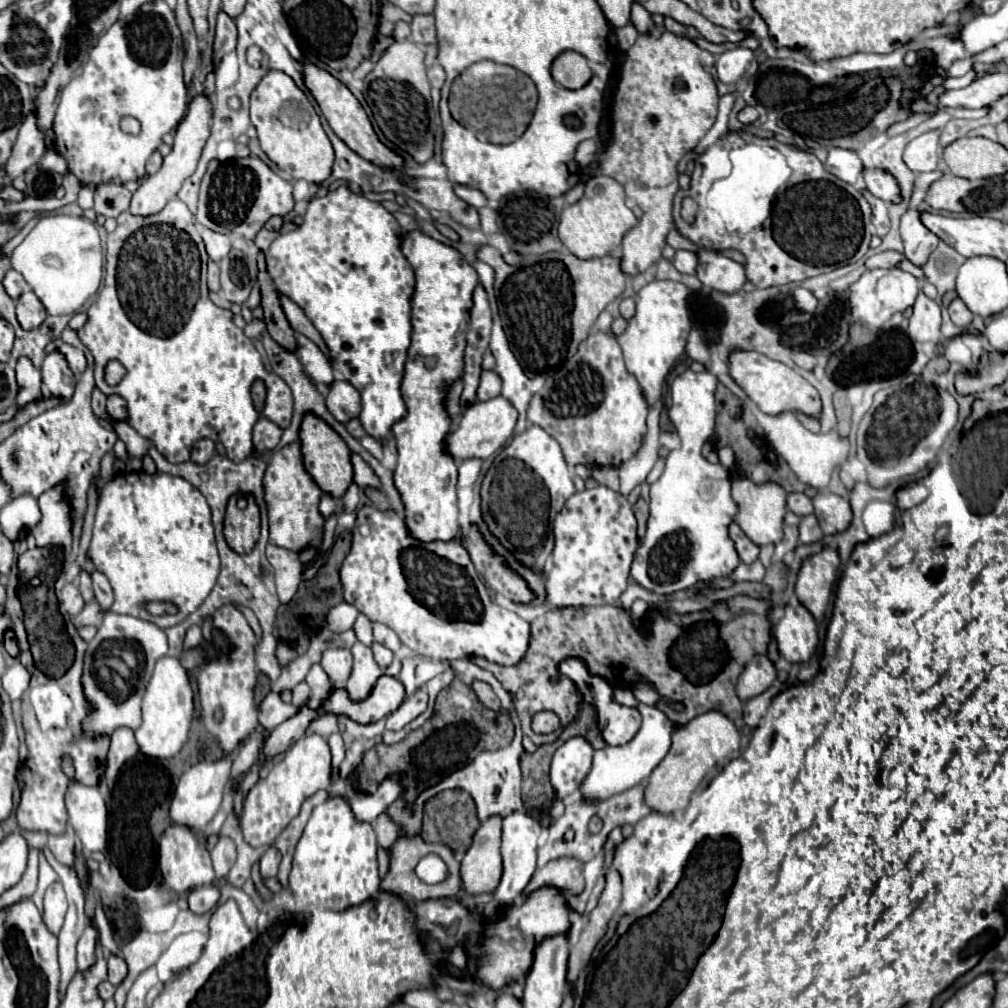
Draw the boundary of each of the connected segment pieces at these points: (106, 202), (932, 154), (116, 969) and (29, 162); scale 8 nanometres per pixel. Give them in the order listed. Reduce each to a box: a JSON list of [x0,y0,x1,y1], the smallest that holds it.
[[95,185,131,217],[903,131,941,173],[109,955,127,985],[3,113,47,185]]

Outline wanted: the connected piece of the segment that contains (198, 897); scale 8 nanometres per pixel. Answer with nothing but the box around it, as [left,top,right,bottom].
[189,885,219,913]

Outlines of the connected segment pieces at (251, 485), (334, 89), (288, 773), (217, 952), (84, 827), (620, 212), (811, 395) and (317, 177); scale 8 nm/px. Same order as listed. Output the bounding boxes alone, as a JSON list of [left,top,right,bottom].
[[149,447,267,567],[303,63,403,169],[241,735,331,847],[199,901,255,989],[65,783,107,851],[559,175,637,259],[729,351,821,417],[251,71,333,183]]

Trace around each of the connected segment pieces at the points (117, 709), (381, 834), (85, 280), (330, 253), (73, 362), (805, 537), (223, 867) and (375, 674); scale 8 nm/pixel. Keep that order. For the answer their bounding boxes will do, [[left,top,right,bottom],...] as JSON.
[[83,611,167,737],[289,797,397,911],[11,215,103,315],[267,185,415,439],[57,341,87,375],[799,515,823,543],[211,837,237,879],[345,641,383,701]]

